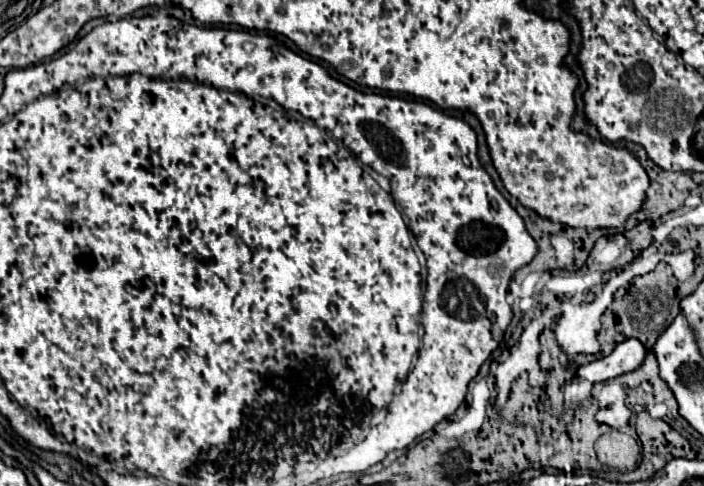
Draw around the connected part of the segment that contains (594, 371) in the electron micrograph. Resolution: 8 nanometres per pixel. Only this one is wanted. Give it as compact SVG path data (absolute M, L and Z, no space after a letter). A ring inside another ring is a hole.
M635 338L626 339L609 356L581 366L577 370L577 380L587 378L591 382L603 382L603 380L621 376L621 374L631 372L637 366L641 366L647 354L649 354L649 348L645 348L639 340Z

